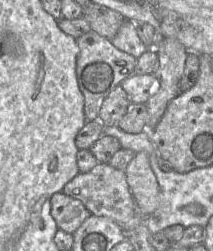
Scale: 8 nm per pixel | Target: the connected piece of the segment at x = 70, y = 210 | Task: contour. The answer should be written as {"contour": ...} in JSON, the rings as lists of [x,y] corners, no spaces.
{"contour":[[[62,192],[54,193],[50,199],[51,215],[58,229],[73,234],[91,216],[83,203]]]}

